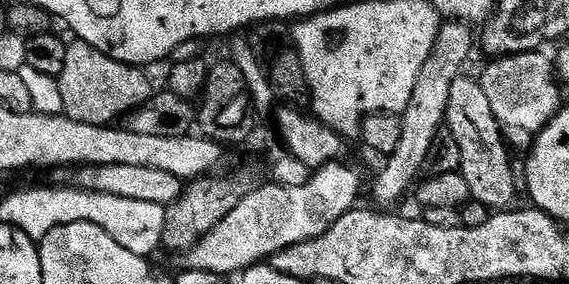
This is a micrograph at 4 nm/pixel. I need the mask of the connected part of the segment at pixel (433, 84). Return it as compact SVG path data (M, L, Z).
M456 22L442 23L435 46L431 50L427 62L423 62L423 70L419 70L419 78L415 84L415 90L412 91L411 102L401 114L400 142L392 156L384 161L385 169L378 174L377 181L373 184L373 200L377 203L374 205L385 210L392 209L389 207L399 203L404 198L405 191L409 187L410 191L414 187L415 181L422 175L422 173L420 174L421 166L428 163L439 134L437 128L439 126L441 128L446 119L450 90L454 82L462 75L461 67L464 66L473 44L475 48L475 36L469 32L472 31L466 25Z

